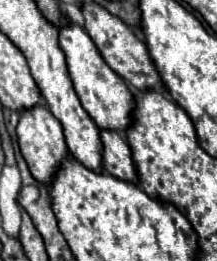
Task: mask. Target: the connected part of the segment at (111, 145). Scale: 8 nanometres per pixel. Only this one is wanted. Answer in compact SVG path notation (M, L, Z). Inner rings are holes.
M99 130L99 138L103 144L101 162L103 170L115 174L115 178L123 178L127 182L135 182L135 164L131 162L131 150L127 150L127 140L119 130Z

